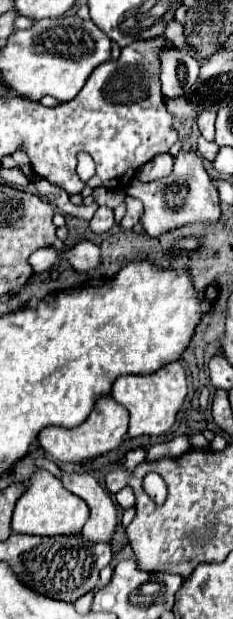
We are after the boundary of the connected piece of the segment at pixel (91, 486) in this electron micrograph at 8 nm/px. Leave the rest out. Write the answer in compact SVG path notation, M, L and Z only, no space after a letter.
M64 472L62 484L72 494L80 496L90 508L90 518L82 528L84 538L92 542L110 542L116 522L118 522L116 520L118 510L110 494L88 472L72 472L72 474Z

